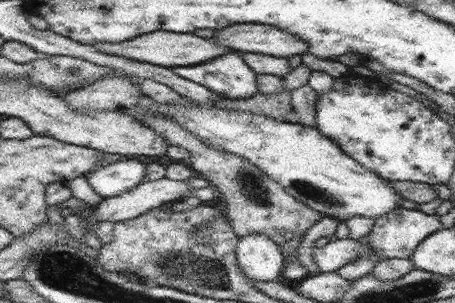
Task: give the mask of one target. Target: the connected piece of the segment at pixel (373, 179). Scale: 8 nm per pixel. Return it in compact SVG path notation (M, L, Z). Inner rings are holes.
M141 95L137 105L149 113L167 115L169 121L173 119L173 123L177 123L181 129L195 135L201 143L213 149L235 153L247 159L271 179L275 179L283 189L287 189L287 193L299 203L319 211L323 217L333 217L339 223L351 217L369 217L375 221L377 217L397 209L399 201L403 199L389 185L389 181L381 179L371 169L365 169L359 161L351 159L339 149L339 145L331 143L317 129L219 107L205 109L193 105L167 105L157 103L147 95Z

